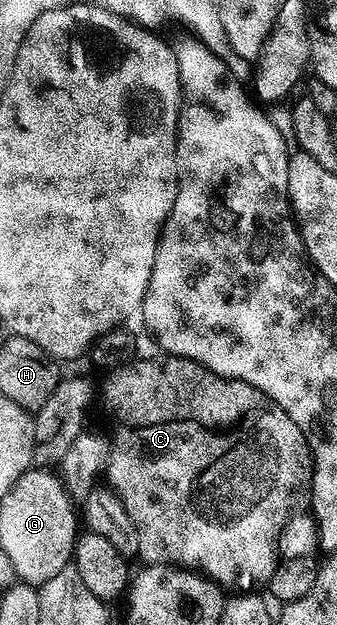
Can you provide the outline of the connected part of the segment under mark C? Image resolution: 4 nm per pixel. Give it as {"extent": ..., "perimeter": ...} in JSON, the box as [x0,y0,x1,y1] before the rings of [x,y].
{"extent":[104,355,314,593],"perimeter":[[[166,355],[162,359],[150,359],[147,363],[138,363],[135,367],[122,365],[113,372],[106,391],[114,398],[118,409],[118,428],[112,434],[110,457],[104,468],[105,478],[109,486],[118,494],[124,509],[128,509],[128,517],[132,517],[132,525],[136,525],[138,538],[137,558],[146,565],[173,565],[193,569],[208,579],[214,580],[219,587],[234,593],[250,593],[263,585],[269,584],[274,564],[280,556],[276,550],[278,538],[288,525],[291,515],[299,510],[298,502],[307,498],[310,482],[314,476],[314,458],[310,456],[310,447],[302,438],[299,429],[263,391],[248,385],[239,379],[226,379],[201,367],[191,359],[179,359],[177,355]]]}

